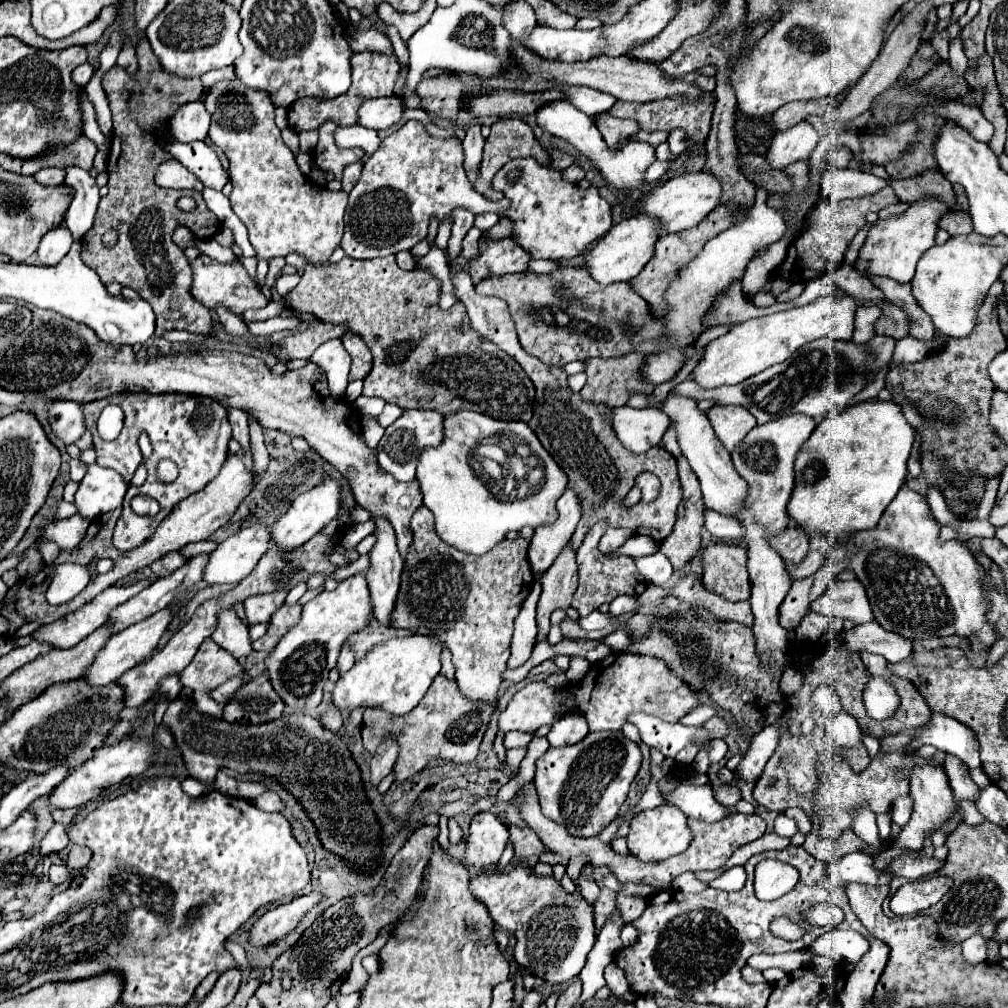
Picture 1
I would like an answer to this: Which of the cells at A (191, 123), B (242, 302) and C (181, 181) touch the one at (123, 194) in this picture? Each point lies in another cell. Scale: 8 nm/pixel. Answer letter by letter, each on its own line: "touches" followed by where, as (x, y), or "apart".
A: touches (180, 105)
B: touches (197, 300)
C: touches (170, 188)

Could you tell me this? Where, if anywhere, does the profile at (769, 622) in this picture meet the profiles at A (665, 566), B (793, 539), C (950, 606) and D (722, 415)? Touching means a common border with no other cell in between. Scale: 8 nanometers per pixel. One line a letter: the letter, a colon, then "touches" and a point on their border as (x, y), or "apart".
A: apart
B: touches (773, 546)
C: touches (778, 611)
D: touches (744, 437)

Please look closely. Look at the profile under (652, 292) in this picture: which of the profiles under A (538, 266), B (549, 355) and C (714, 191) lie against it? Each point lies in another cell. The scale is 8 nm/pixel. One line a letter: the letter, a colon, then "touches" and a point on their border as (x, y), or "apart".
A: apart
B: touches (644, 300)
C: touches (690, 227)

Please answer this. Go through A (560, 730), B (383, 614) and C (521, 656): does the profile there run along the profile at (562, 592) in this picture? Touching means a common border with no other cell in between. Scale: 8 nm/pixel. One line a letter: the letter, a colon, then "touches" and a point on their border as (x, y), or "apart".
A: apart
B: apart
C: touches (535, 612)

